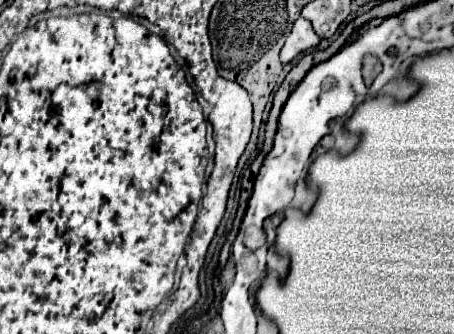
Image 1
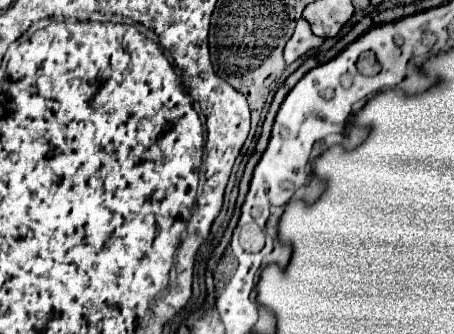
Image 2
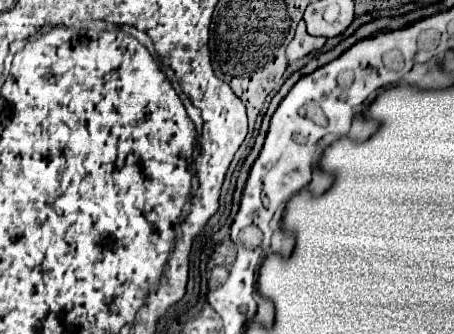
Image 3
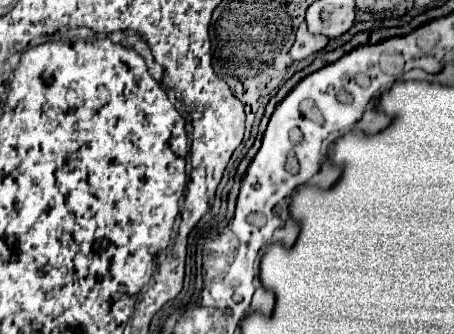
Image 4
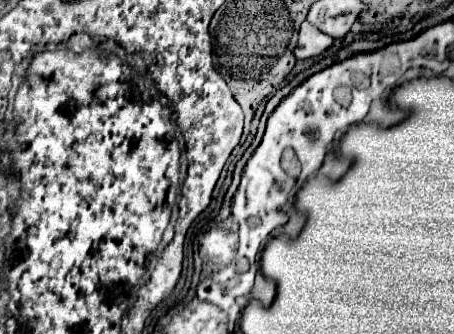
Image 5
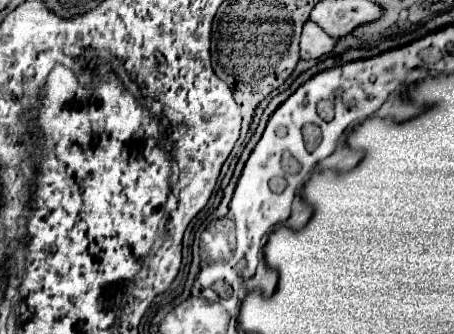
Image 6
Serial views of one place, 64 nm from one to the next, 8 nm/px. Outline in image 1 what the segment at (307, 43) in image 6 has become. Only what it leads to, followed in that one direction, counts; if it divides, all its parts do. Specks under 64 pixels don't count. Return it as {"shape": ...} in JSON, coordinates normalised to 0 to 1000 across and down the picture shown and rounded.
{"shape":[[[656,54],[648,66],[648,84],[617,156],[621,192],[643,186],[661,156],[674,156],[683,144],[696,144],[705,132],[705,114],[696,108],[696,96],[687,90],[687,72],[674,54]]]}

